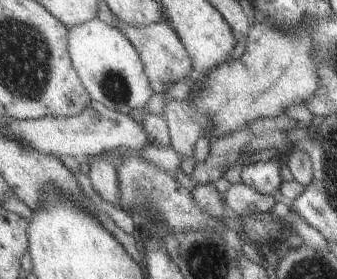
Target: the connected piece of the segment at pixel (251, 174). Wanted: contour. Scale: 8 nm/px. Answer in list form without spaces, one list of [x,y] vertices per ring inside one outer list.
[[[283,155],[275,156],[270,160],[248,164],[248,166],[241,164],[241,172],[238,173],[238,176],[246,186],[268,195],[270,192],[274,192],[281,183],[278,171],[282,157]]]

